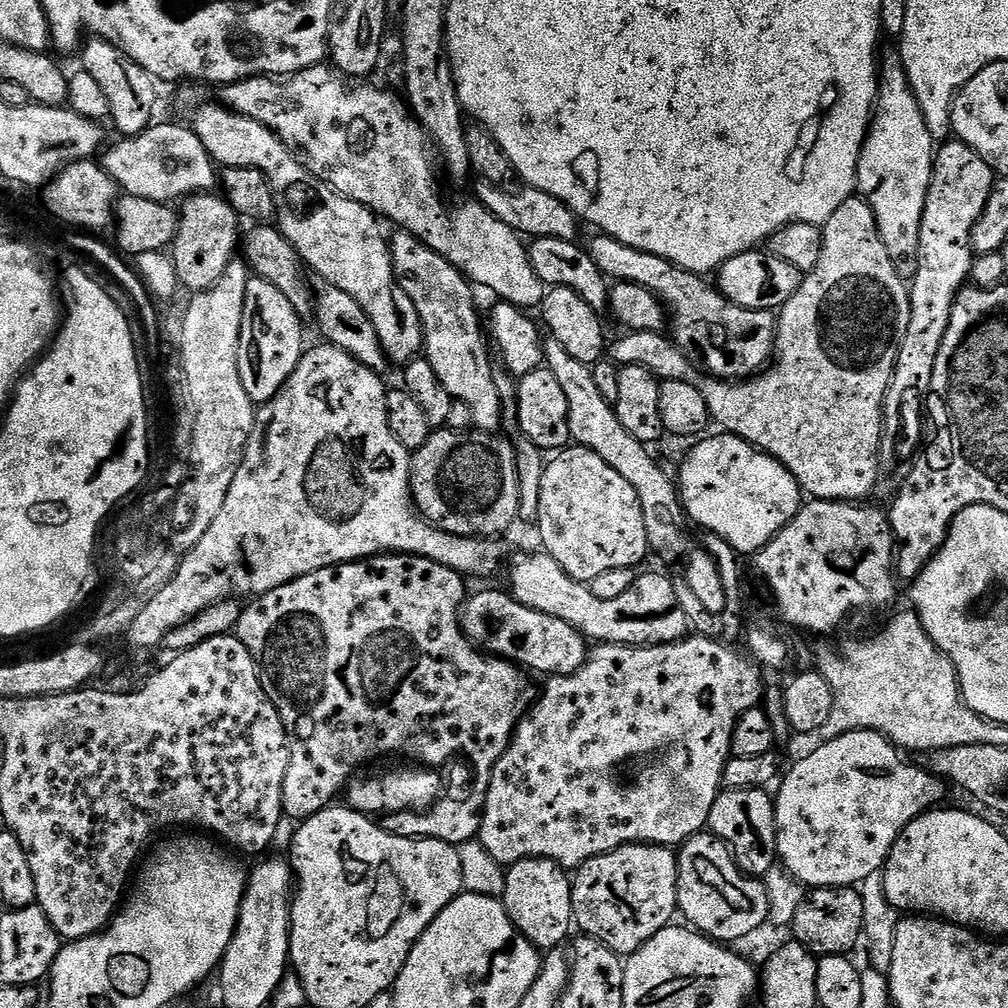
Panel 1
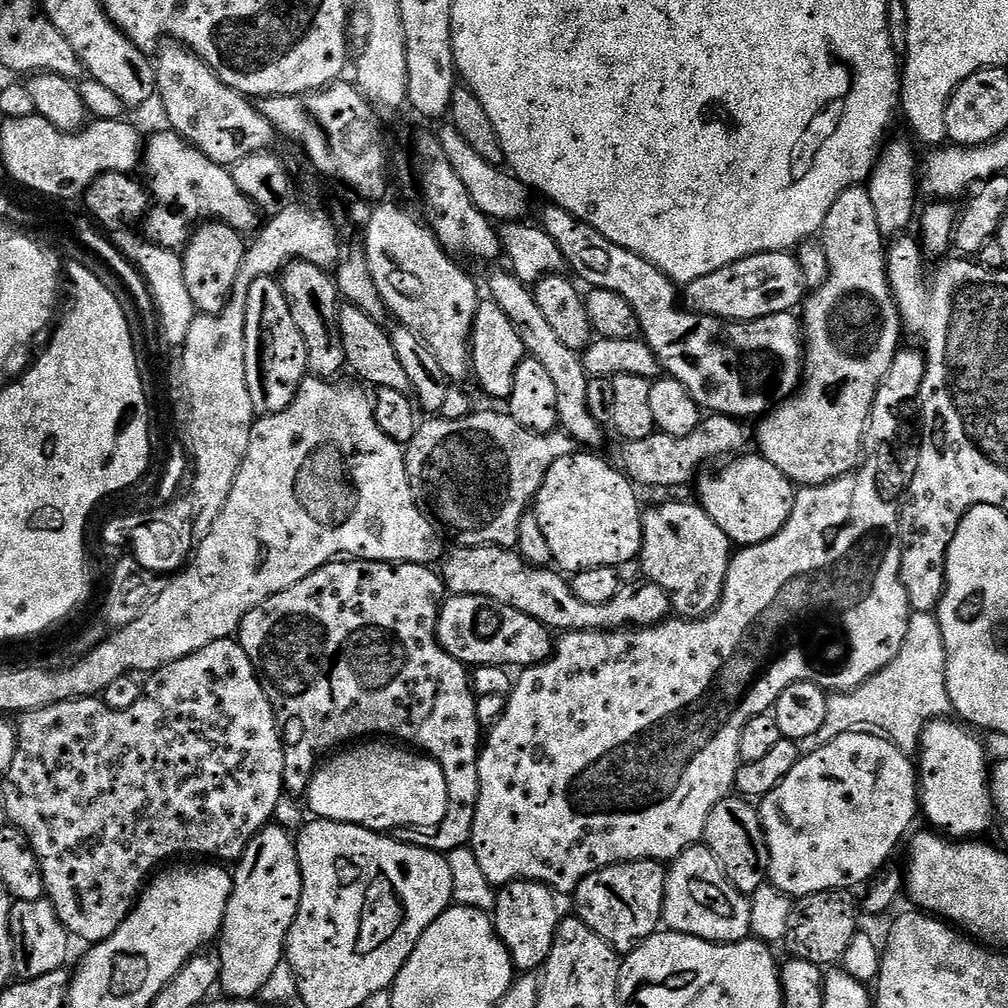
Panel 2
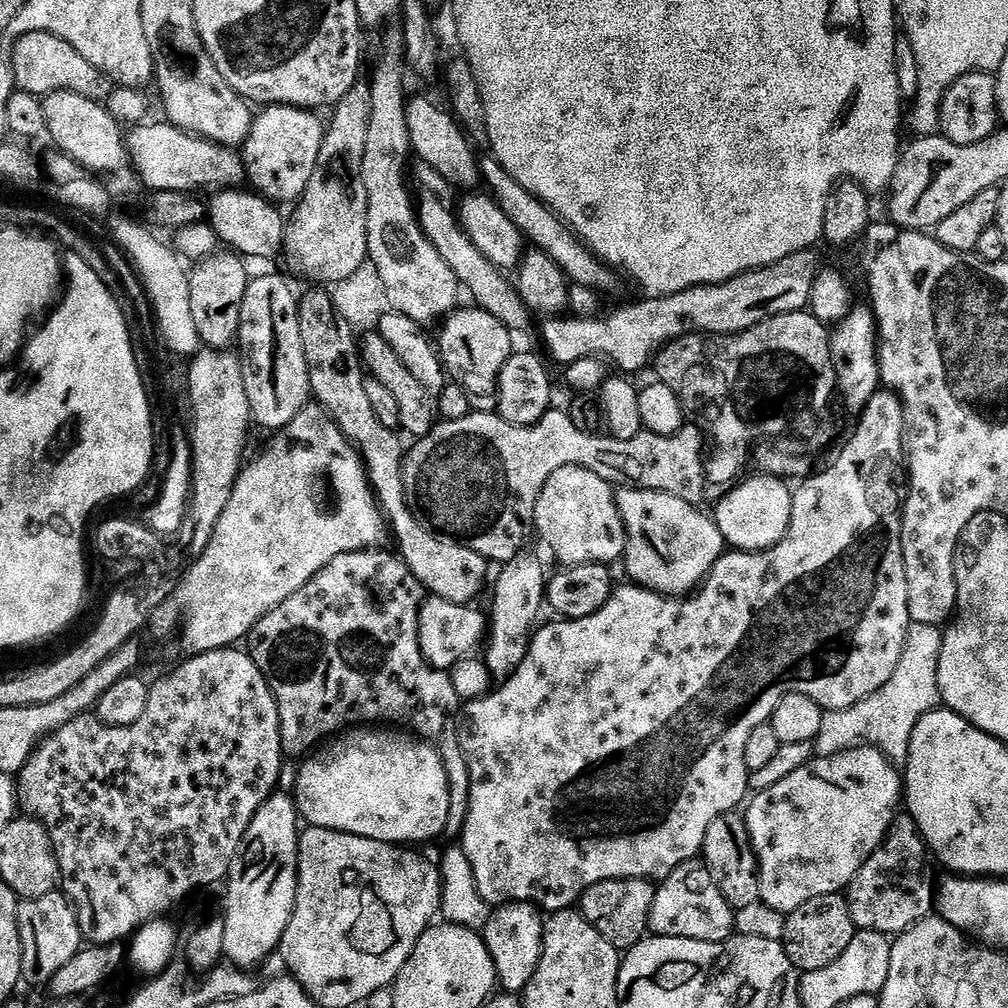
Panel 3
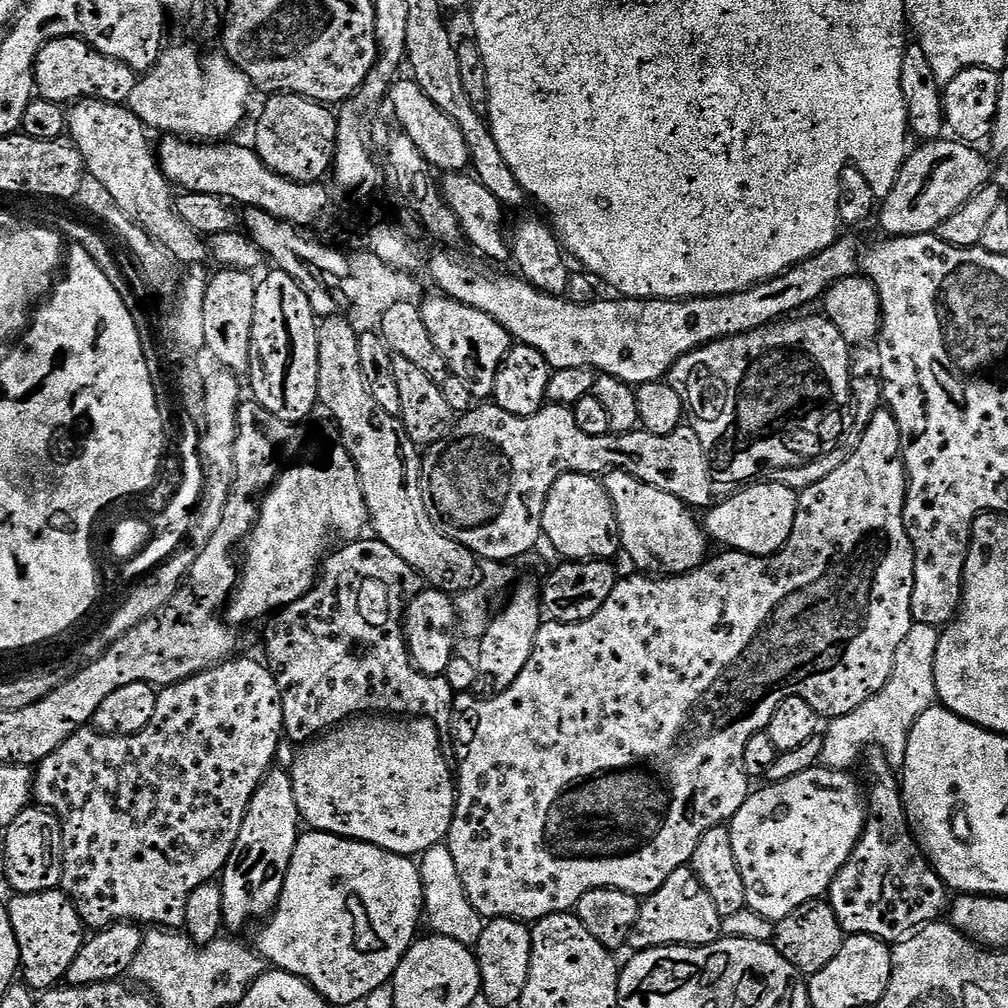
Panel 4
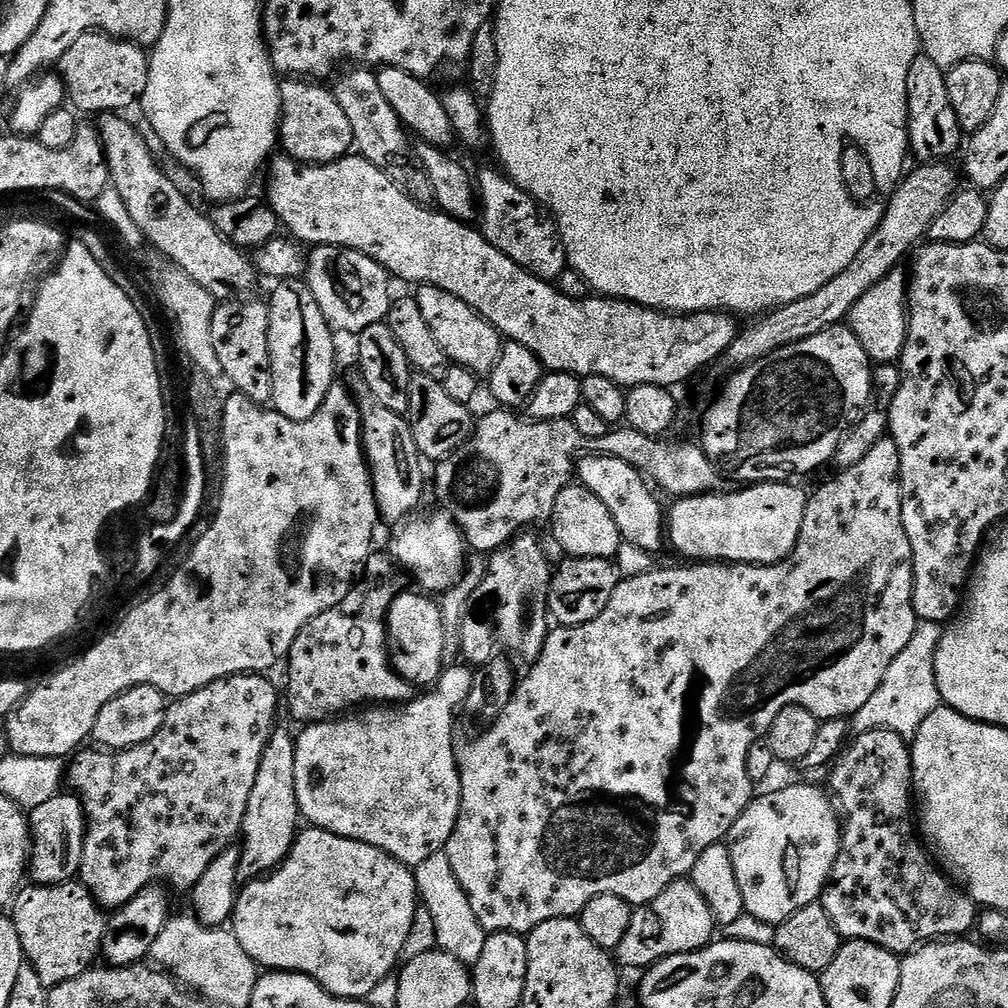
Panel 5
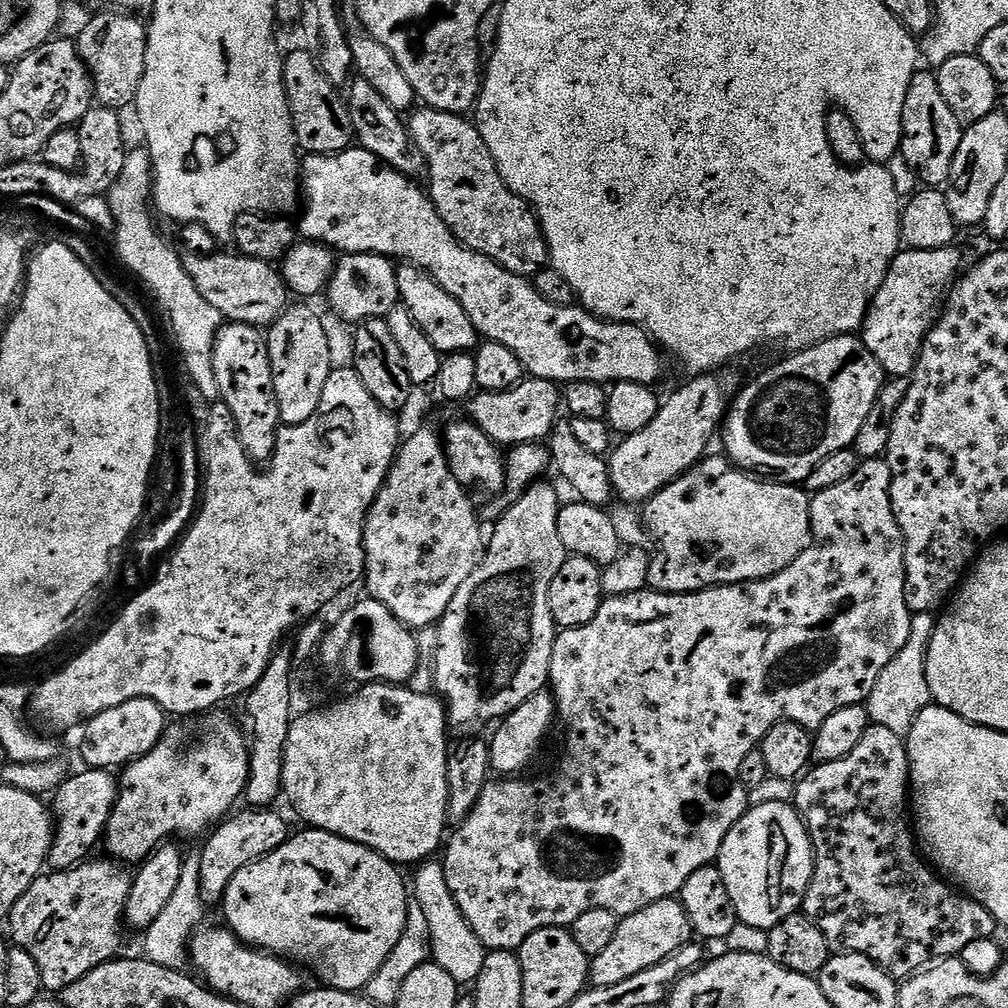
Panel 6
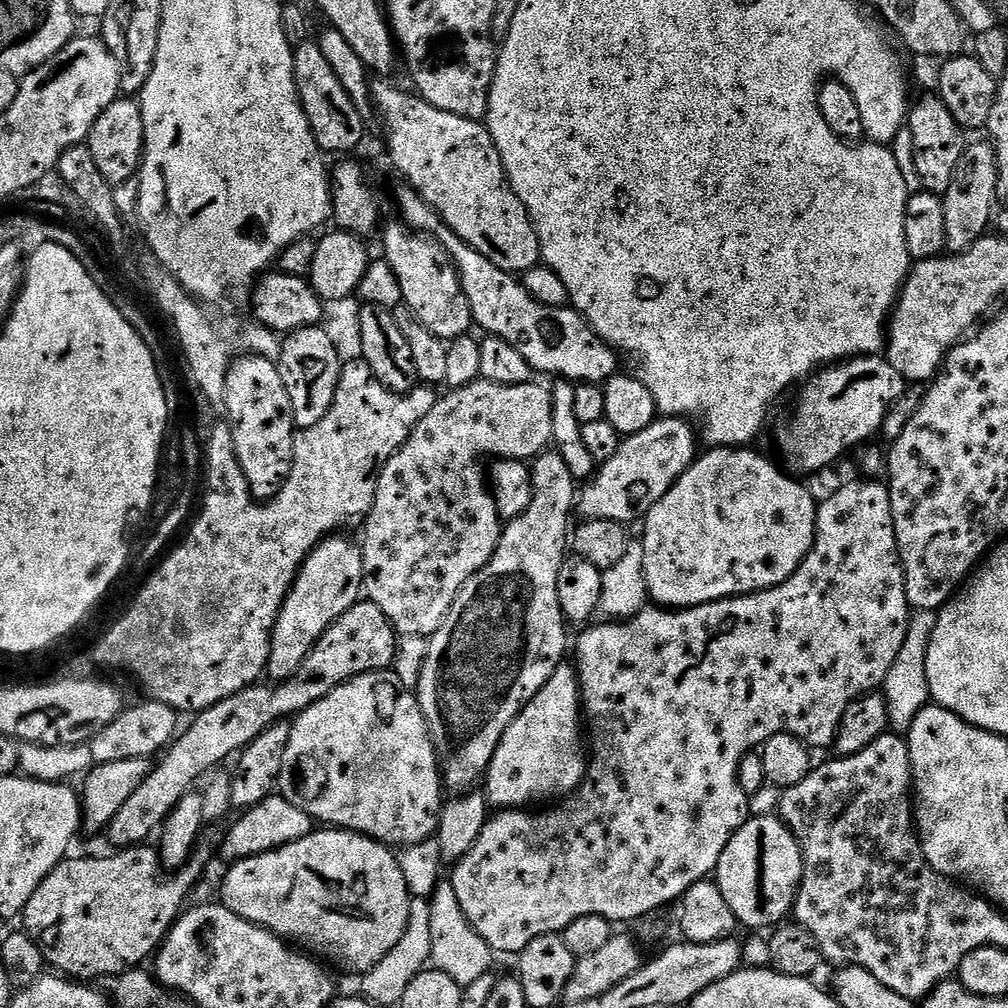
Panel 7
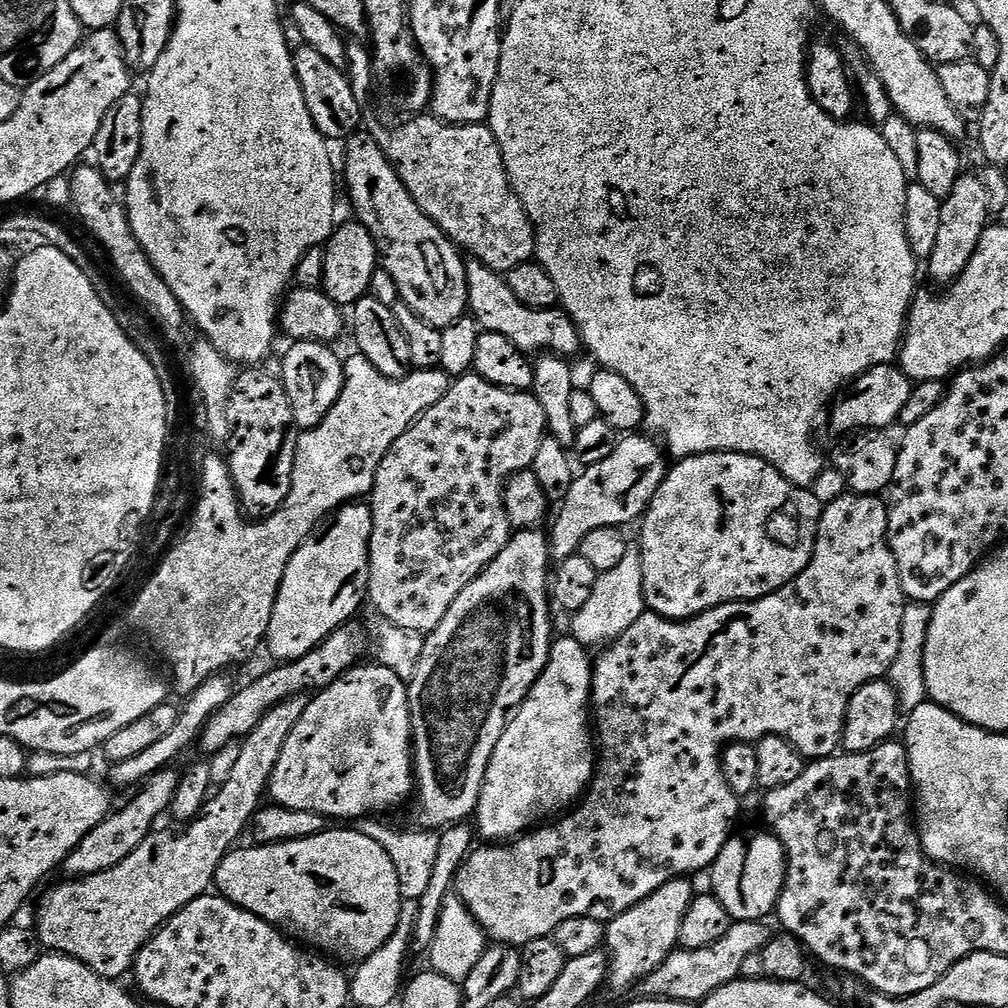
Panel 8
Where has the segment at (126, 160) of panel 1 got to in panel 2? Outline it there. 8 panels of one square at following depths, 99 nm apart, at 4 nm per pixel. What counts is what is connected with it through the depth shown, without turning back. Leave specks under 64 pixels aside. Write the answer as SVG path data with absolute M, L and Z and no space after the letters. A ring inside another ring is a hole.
M163 130L164 132L156 133L142 148L142 172L148 175L148 188L151 195L161 205L165 207L174 207L176 210L182 212L189 219L202 221L202 222L219 222L229 224L233 229L241 234L253 233L260 224L259 209L253 206L248 198L234 183L234 178L231 171L225 166L214 163L201 151L189 144L180 135L171 130Z

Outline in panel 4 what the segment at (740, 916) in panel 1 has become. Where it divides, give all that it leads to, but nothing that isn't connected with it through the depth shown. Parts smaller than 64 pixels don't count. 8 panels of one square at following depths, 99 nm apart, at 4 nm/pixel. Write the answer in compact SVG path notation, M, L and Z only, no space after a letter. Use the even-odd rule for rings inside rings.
M685 866L674 870L657 892L641 903L634 926L628 931L627 947L632 950L668 948L671 944L699 946L713 944L721 939L722 917L714 906L714 898L702 886L702 882Z

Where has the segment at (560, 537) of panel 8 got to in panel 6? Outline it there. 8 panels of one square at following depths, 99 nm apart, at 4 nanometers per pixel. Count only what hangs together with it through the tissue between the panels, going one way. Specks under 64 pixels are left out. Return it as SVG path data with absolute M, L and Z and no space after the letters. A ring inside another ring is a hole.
M725 366L715 372L707 373L703 376L692 376L689 384L681 386L677 392L672 392L661 403L658 414L650 426L638 430L633 436L625 436L615 445L614 451L610 456L608 472L612 478L612 491L617 497L619 495L628 504L643 505L652 499L657 492L660 492L677 480L680 476L688 472L695 464L699 464L705 459L709 451L708 443L712 440L712 435L717 435L722 421L738 391L741 387L742 380L736 377L735 367Z

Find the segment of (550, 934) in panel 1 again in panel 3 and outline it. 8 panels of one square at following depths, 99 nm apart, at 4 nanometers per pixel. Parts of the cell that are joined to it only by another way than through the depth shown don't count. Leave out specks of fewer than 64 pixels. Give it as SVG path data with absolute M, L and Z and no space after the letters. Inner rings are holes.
M517 902L497 907L487 924L484 925L482 929L484 944L490 950L492 961L496 964L499 983L508 987L505 989L527 988L533 972L540 965L545 923L545 917L537 905Z

